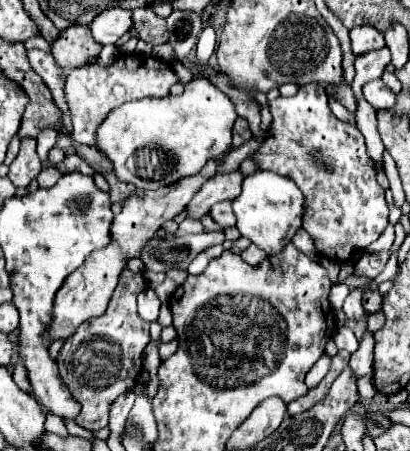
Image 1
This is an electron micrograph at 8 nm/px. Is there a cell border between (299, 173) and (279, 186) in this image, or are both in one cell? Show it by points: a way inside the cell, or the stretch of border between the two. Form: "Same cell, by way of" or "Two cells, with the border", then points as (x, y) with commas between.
Two cells, with the border (261, 170), (271, 171), (292, 179), (298, 186), (298, 189), (302, 191), (305, 197), (306, 214), (303, 216), (301, 227)

